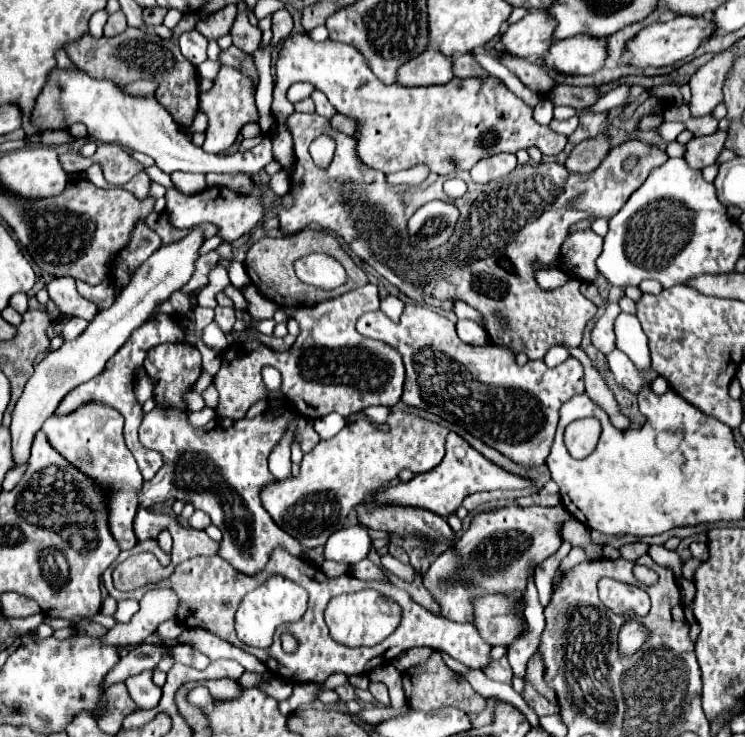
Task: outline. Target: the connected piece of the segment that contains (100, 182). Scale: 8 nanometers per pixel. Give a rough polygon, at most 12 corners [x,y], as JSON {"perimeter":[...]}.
{"perimeter":[[92,165],[84,177],[96,187],[108,189],[100,165]]}

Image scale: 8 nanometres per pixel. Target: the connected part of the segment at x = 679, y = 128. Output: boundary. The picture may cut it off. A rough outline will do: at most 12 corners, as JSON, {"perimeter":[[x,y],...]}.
{"perimeter":[[663,122],[657,131],[670,143],[686,127],[682,123]]}

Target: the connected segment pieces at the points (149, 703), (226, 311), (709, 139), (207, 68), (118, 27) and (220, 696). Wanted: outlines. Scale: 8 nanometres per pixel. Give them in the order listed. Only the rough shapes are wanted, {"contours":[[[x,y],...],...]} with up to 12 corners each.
{"contours":[[[152,671],[126,681],[130,697],[142,709],[154,709],[162,689]],[[216,307],[214,323],[228,335],[234,331],[234,309]],[[726,131],[692,137],[684,161],[692,169],[712,165],[724,149]],[[207,59],[197,67],[198,74],[213,81],[220,61]],[[116,11],[104,27],[106,37],[122,33],[128,25],[124,13]],[[234,679],[210,681],[210,695],[216,701],[236,699],[240,689]]]}

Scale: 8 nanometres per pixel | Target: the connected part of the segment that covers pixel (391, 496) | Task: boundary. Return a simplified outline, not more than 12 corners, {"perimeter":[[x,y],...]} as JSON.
{"perimeter":[[458,433],[444,461],[376,495],[376,503],[456,513],[466,495],[526,489]]}

